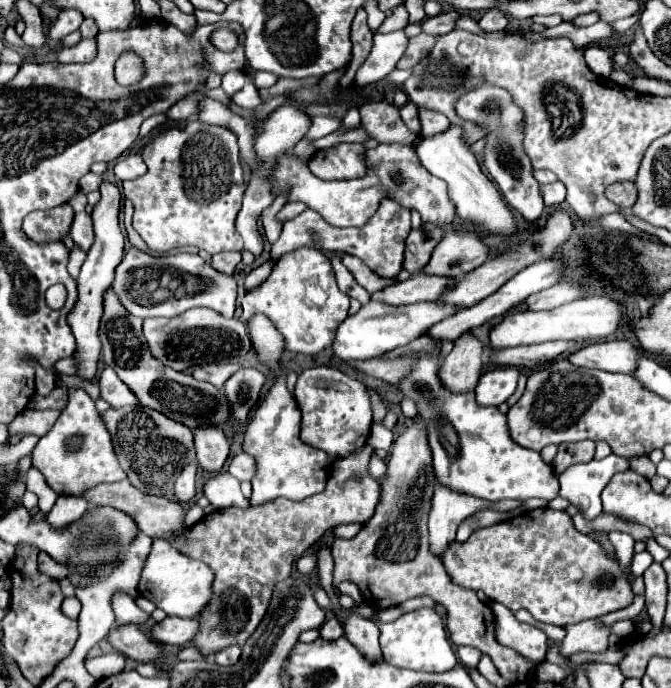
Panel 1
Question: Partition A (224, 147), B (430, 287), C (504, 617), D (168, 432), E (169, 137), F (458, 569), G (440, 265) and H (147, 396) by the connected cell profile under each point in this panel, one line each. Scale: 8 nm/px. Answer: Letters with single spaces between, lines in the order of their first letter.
A E
B
C
D
F
G
H

